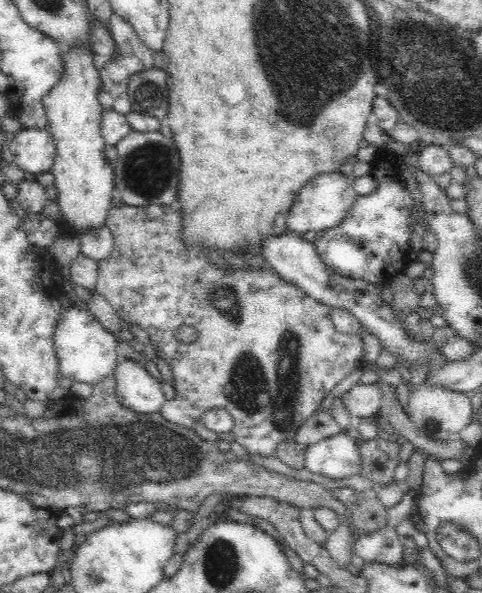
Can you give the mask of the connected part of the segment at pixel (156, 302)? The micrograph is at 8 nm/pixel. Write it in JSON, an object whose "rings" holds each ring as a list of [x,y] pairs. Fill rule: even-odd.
{"rings":[[[156,205],[149,206],[120,206],[111,207],[106,218],[106,226],[109,227],[114,240],[114,249],[111,256],[98,264],[98,277],[96,282],[96,293],[103,296],[115,312],[119,315],[121,322],[125,322],[126,326],[137,325],[148,334],[154,346],[158,346],[161,352],[165,354],[166,362],[170,365],[175,380],[174,398],[166,400],[160,408],[161,416],[177,425],[193,428],[193,424],[202,418],[206,409],[224,408],[231,414],[234,420],[232,428],[236,441],[250,453],[259,453],[265,458],[276,456],[276,448],[279,444],[290,440],[295,440],[299,427],[319,410],[322,400],[333,390],[336,384],[339,384],[343,378],[347,376],[357,364],[362,362],[363,349],[359,336],[345,335],[337,332],[332,321],[330,310],[327,305],[321,304],[319,301],[310,298],[300,290],[295,284],[283,280],[277,274],[273,267],[265,267],[259,269],[253,267],[250,270],[237,269],[233,272],[224,272],[215,267],[209,259],[208,255],[201,247],[191,247],[183,244],[183,239],[179,238],[179,228],[181,228],[181,213],[177,211],[173,205]],[[182,325],[189,325],[197,330],[197,337],[189,344],[181,344],[175,337],[177,330]]]}

